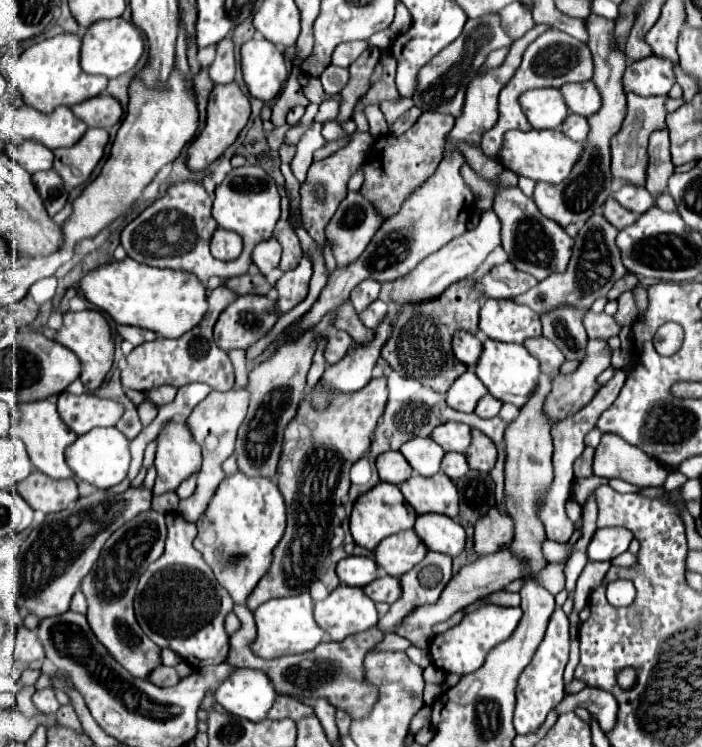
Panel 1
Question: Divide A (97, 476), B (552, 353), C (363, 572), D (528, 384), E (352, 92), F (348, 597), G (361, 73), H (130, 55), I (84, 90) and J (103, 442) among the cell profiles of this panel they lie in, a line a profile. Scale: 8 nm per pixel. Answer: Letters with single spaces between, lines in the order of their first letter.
A J
B
C
D
E G
F
H
I

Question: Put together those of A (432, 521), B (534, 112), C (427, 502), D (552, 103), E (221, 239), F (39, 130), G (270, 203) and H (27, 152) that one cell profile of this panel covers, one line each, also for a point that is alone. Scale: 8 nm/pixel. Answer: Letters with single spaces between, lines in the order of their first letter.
A
B D
C
E
F
G
H

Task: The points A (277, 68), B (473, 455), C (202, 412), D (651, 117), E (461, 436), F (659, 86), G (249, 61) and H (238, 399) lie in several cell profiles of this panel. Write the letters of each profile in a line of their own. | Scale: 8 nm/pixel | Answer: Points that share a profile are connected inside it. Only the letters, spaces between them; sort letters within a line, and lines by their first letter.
A G
B
C H
D
E
F

